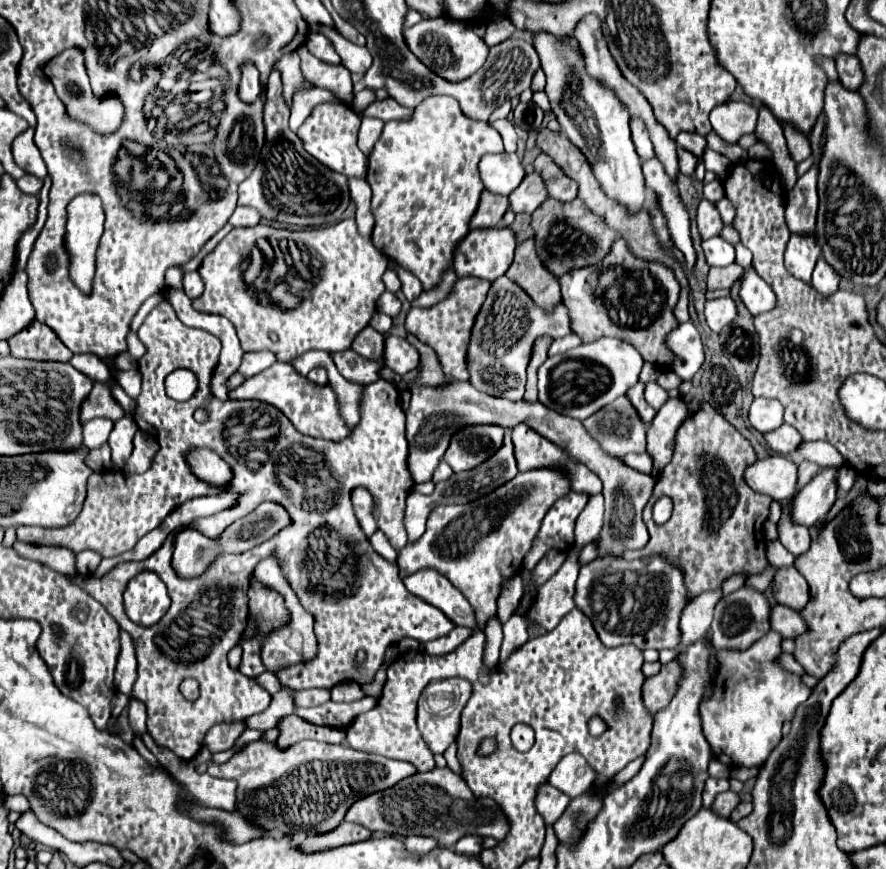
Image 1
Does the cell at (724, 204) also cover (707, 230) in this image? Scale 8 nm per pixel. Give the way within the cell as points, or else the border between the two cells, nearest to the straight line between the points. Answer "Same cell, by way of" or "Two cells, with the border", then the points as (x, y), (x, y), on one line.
Two cells, with the border (715, 202), (716, 209), (719, 211), (720, 217), (722, 218), (722, 221), (725, 223), (725, 225)

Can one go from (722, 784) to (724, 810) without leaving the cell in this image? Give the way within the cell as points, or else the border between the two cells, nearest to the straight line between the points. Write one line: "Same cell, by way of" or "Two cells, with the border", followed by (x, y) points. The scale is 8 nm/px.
Two cells, with the border (710, 808), (712, 806), (712, 803), (714, 802), (714, 799), (720, 793), (724, 793), (724, 791), (729, 790)

